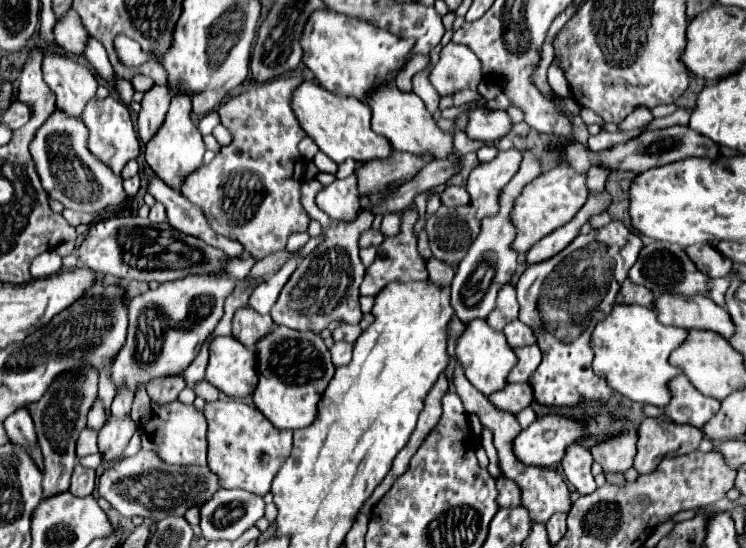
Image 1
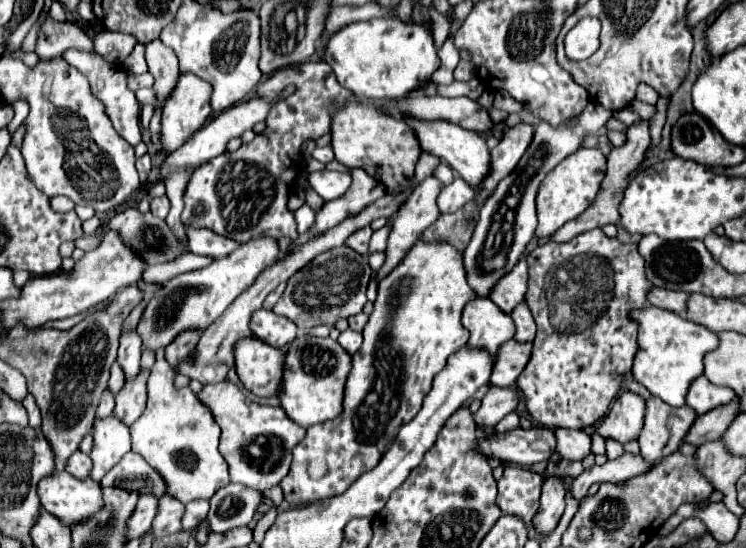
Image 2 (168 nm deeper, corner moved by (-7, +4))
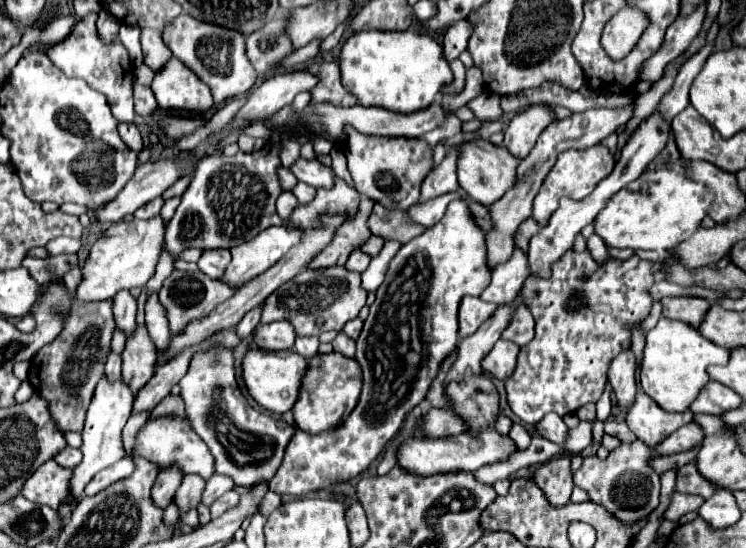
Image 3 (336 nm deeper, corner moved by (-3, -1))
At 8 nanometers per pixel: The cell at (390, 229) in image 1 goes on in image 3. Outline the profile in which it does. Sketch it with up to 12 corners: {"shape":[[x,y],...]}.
{"shape":[[354,249],[346,269],[362,273],[370,263],[370,255]]}

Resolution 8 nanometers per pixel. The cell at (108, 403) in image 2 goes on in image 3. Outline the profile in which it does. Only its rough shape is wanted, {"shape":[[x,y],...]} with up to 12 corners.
{"shape":[[110,351],[106,373],[112,379],[120,375],[122,357]]}

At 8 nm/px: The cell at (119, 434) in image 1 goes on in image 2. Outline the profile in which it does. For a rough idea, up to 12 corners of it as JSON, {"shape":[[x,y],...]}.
{"shape":[[148,372],[126,382],[116,396],[114,416],[134,424],[146,408]]}

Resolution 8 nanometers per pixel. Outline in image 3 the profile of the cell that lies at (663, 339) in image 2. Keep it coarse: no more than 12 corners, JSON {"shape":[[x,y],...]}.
{"shape":[[684,321],[648,331],[640,385],[682,413],[730,351]]}

